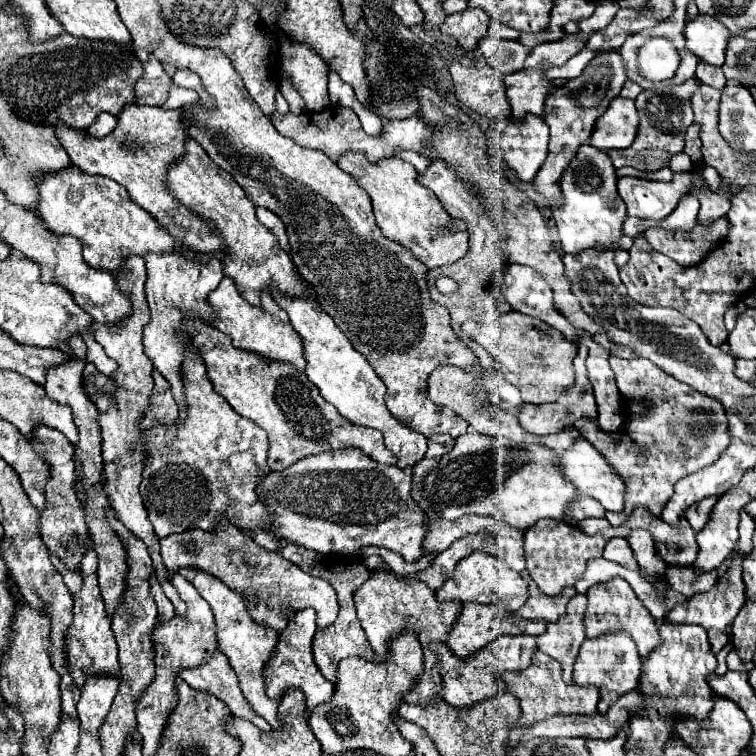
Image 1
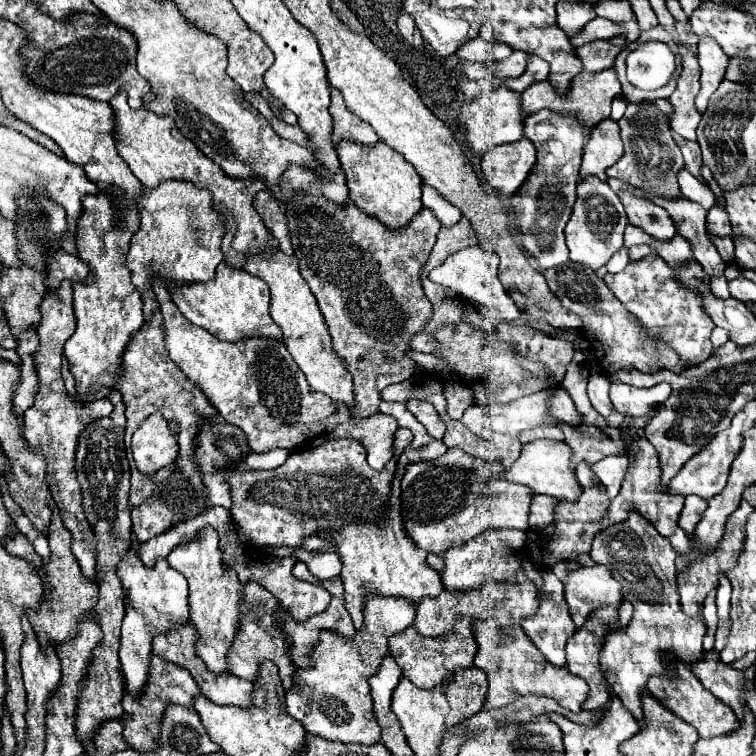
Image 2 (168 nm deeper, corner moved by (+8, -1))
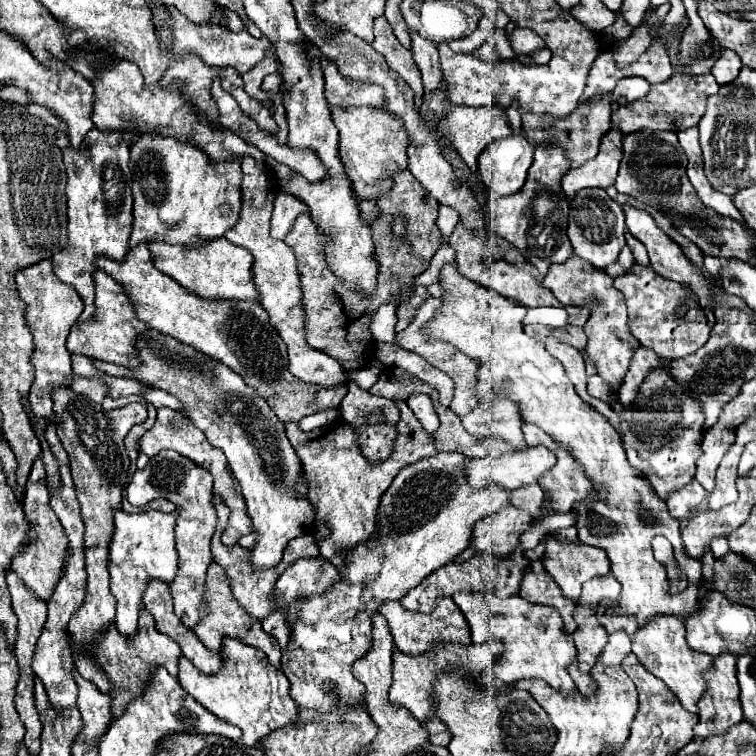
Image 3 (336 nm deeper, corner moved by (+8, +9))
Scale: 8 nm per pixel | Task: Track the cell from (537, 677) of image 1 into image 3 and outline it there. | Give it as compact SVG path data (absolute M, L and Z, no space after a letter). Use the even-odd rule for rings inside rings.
M455 593L453 601L459 605L471 627L473 643L497 639L503 645L503 651L495 659L495 679L499 683L509 685L521 679L543 679L565 697L577 693L577 687L567 671L577 655L575 643L563 633L563 621L555 609L531 605L519 595L497 599L489 593Z

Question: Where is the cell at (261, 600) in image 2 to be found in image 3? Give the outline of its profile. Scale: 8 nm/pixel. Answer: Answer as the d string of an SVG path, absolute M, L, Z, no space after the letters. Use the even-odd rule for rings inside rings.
M215 561L211 563L211 567L207 571L207 615L203 617L203 621L193 631L199 637L199 641L205 647L209 647L211 651L221 653L223 639L233 637L233 639L239 639L247 645L253 645L253 647L261 649L267 655L271 665L275 665L277 669L281 667L281 647L279 647L279 643L269 633L263 633L261 621L251 617L245 611L245 607L241 607L239 601L235 601L235 595L231 593L231 581L227 581L227 571L223 571Z

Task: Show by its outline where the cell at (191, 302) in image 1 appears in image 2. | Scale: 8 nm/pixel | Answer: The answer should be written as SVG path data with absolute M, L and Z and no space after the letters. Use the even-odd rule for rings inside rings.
M167 179L157 187L141 187L143 195L137 201L139 209L139 231L131 239L131 249L127 255L127 267L133 273L131 281L139 289L143 299L143 315L151 319L151 311L157 311L155 295L151 293L151 275L161 275L165 281L175 283L197 283L197 281L211 281L215 277L217 265L223 261L221 253L221 239L225 235L225 217L219 215L213 207L211 193L207 189L197 189L189 181L175 181Z

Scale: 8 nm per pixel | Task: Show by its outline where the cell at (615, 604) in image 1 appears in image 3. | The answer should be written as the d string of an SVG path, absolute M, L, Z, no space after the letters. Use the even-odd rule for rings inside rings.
M551 535L545 537L547 551L543 565L547 573L561 587L563 595L577 601L585 581L593 577L607 577L611 573L609 559L603 549L583 543L561 543Z

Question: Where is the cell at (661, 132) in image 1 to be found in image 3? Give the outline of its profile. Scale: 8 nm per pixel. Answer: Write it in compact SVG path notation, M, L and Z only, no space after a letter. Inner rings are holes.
M673 131L629 133L627 137L623 137L623 161L617 173L615 189L669 213L679 231L689 241L697 243L705 255L717 259L753 259L755 249L751 249L751 245L755 245L755 237L751 237L751 233L747 233L741 223L729 217L721 217L713 209L707 209L697 197L693 185L689 183L685 169L687 157Z

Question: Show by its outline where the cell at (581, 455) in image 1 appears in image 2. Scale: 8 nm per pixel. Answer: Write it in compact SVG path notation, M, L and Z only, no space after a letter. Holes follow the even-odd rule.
M541 439L541 441L531 441L523 445L523 451L519 455L519 459L511 465L511 469L503 471L501 479L509 481L509 483L519 483L529 487L535 495L547 495L559 501L577 501L581 495L581 487L579 481L575 477L575 471L571 471L571 451L567 451L563 441L549 441L549 439Z

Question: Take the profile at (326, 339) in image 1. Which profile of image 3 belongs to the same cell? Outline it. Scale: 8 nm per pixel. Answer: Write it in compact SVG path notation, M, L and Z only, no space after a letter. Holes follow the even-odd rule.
M245 157L241 161L241 167L243 167L243 185L241 185L243 209L237 225L231 229L231 233L225 233L225 237L235 245L249 249L255 257L253 275L255 275L255 285L261 293L261 307L269 313L271 325L279 331L279 335L287 345L289 371L305 383L315 383L321 387L345 385L347 383L345 369L333 357L307 345L307 323L301 305L301 277L299 277L295 253L289 245L285 245L283 241L275 241L269 235L273 199L275 193L279 193L279 183L273 171L267 169L267 165L255 161L253 157Z

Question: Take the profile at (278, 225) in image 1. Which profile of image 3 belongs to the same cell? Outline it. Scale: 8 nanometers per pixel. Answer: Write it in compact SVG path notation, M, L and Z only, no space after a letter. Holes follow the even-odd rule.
M279 193L273 201L273 217L271 217L271 237L277 241L285 241L287 233L293 227L293 221L301 213L309 213L307 205L287 193Z

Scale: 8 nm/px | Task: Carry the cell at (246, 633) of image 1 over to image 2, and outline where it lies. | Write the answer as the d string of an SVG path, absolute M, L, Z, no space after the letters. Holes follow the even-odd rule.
M213 527L199 531L195 539L177 545L167 555L167 561L189 581L189 613L199 635L199 641L195 643L197 655L207 663L207 667L211 667L211 671L227 673L225 655L235 639L235 631L239 625L237 607L243 587L237 579L237 573L229 571L221 559L217 531Z

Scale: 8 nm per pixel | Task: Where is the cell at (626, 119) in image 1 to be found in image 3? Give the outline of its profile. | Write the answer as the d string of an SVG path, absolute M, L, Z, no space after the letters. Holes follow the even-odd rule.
M609 129L603 135L599 153L595 155L595 159L585 161L583 165L569 169L565 173L565 177L561 179L561 185L569 199L573 199L579 189L585 189L585 187L603 187L605 189L615 183L619 161L623 157L621 137L623 137L621 133L615 133L615 129Z

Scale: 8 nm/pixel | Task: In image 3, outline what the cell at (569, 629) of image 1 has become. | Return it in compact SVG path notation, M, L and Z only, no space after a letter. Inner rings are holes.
M533 561L525 569L525 577L521 581L519 595L533 605L547 605L547 607L557 609L559 615L563 617L567 635L571 635L577 629L577 623L573 619L575 601L571 601L569 597L563 597L563 593L559 591L559 585L555 585L553 577L543 569L541 561Z

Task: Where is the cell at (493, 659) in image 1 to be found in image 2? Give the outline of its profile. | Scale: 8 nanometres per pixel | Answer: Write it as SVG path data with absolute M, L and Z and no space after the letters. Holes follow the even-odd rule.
M459 617L453 625L453 631L443 637L423 637L413 627L407 627L403 633L395 633L389 637L389 651L395 657L397 665L403 669L403 675L417 687L435 687L443 679L449 679L455 669L473 665L477 643L473 639L471 619Z

